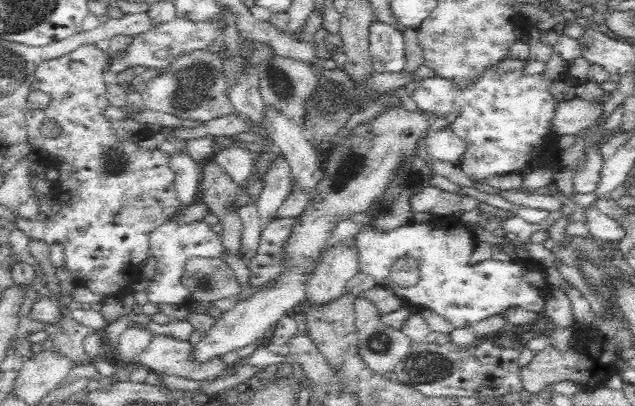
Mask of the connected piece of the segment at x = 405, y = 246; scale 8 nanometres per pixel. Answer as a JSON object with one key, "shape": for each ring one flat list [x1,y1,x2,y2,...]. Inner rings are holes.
{"shape":[[409,223,389,233,362,227,355,245,359,271,370,275,377,285,390,288,405,302,436,311,456,329,470,328,492,315,506,319,510,309,541,313,546,307,550,285,545,268,534,262,520,265,513,260,497,261,492,258,472,263,475,242,466,227,454,227,448,223,432,229,432,223],[403,257,415,261,418,268,419,280,410,287,396,285,391,278,391,265]]}

